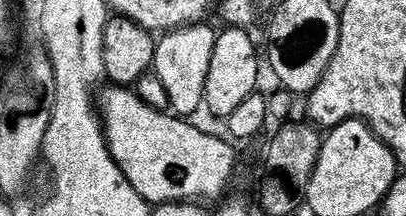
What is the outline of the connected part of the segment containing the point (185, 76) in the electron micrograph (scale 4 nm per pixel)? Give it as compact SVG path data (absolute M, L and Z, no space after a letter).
M209 23L181 25L178 29L162 32L153 46L152 76L163 83L167 91L168 108L177 115L193 115L202 108L207 83L207 67L211 67L211 51L215 47L217 33Z

